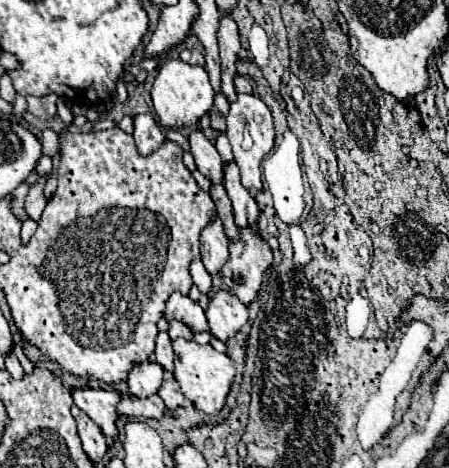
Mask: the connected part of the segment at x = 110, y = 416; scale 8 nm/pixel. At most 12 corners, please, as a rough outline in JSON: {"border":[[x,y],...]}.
{"border":[[72,390],[76,406],[118,438],[118,392]]}

